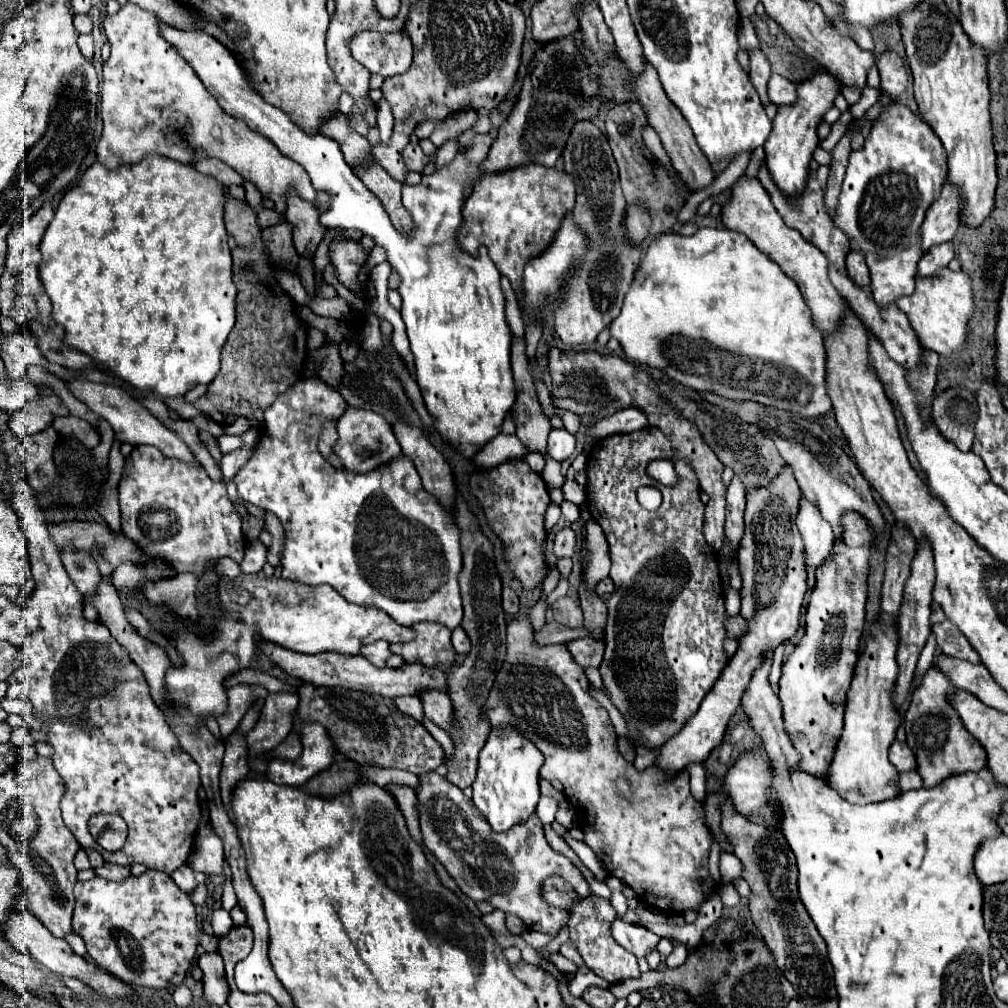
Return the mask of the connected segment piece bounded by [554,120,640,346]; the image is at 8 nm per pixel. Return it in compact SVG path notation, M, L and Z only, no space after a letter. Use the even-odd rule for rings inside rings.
M592 120L574 124L562 158L564 172L574 178L578 192L574 222L586 234L586 238L590 238L590 250L586 250L586 262L574 270L574 278L570 278L570 286L566 286L560 306L554 306L554 322L556 334L562 338L562 342L578 346L592 344L596 336L618 316L640 262L640 248L630 246L630 242L622 238L626 200L618 180L618 166L606 136Z

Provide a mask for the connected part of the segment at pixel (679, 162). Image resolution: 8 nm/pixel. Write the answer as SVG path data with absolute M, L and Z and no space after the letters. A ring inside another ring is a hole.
M648 64L642 74L636 74L638 78L632 76L632 74L628 74L628 76L630 76L630 82L632 82L632 86L634 86L634 92L636 92L638 100L642 102L642 106L644 106L644 110L646 110L646 116L648 116L650 126L658 132L658 136L660 136L660 140L662 140L662 146L664 146L664 150L668 152L668 156L670 156L670 160L672 160L674 170L680 174L680 178L682 178L694 192L696 192L696 190L702 190L702 188L706 188L706 186L710 186L712 180L714 180L714 174L712 174L712 170L710 170L710 162L706 162L706 156L702 154L702 150L698 150L696 138L694 138L694 134L692 134L688 122L682 118L682 114L678 112L678 108L666 98L664 90L662 90L662 86L660 86L660 82L658 82L656 70Z

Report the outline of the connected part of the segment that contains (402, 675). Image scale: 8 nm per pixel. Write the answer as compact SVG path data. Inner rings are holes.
M264 642L260 646L260 650L290 676L300 678L310 684L316 684L316 686L342 686L342 688L352 688L352 690L360 690L360 692L368 692L368 694L376 694L376 696L388 696L388 698L396 698L396 696L404 696L404 694L418 696L418 692L422 688L432 688L432 686L446 688L446 674L442 670L426 668L426 666L418 666L418 664L404 664L400 668L388 668L388 666L376 668L362 656L340 656L340 654L332 654L332 652L310 656L310 654L298 654L298 652L286 650L282 646L274 646L272 642Z

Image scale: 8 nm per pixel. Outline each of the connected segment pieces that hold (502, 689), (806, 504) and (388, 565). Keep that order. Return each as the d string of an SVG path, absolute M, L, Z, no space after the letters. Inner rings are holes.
M528 618L508 624L508 654L484 708L492 728L514 724L538 746L546 758L540 776L548 780L556 778L564 784L564 796L576 812L578 828L584 832L584 844L594 850L608 874L626 882L638 894L642 904L666 914L682 914L688 908L700 908L714 892L714 880L708 874L710 832L704 822L702 806L690 794L688 772L680 770L672 778L666 778L658 766L640 772L634 764L624 760L616 748L616 732L608 712L590 696L588 678L570 658L566 646L534 646L532 636L534 630Z
M804 496L800 498L796 526L804 538L806 566L820 566L834 546L834 534L830 524L822 518L822 514L818 514L818 506L814 506L814 502L806 500Z
M304 378L280 394L264 412L266 426L250 460L234 476L238 494L254 506L272 510L282 522L284 580L296 580L308 586L330 584L348 602L376 606L404 626L436 622L454 630L462 622L458 588L458 574L462 570L462 552L458 544L460 530L454 526L450 514L442 510L438 500L422 488L414 462L404 454L394 458L390 466L382 466L382 470L372 470L370 474L354 474L346 468L336 470L322 458L317 448L322 424L338 420L344 410L344 398L336 398L334 390L322 384L322 380Z

